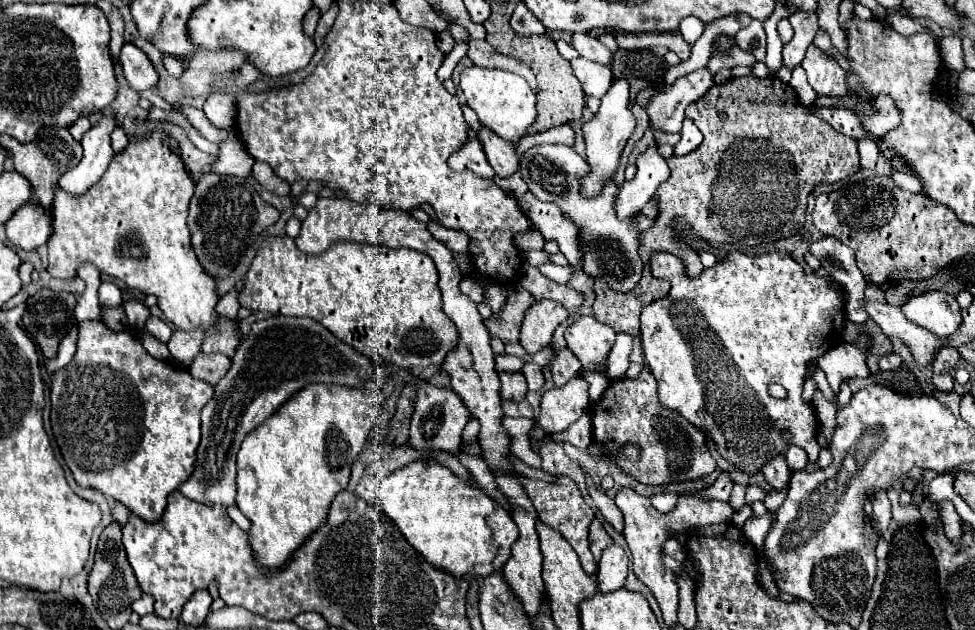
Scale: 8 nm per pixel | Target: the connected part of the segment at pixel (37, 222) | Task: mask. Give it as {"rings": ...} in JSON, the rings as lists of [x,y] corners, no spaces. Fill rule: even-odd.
{"rings":[[[25,204],[11,216],[11,220],[5,224],[5,230],[7,238],[15,246],[23,248],[25,252],[31,252],[49,240],[53,224],[51,218],[45,216],[43,208]]]}

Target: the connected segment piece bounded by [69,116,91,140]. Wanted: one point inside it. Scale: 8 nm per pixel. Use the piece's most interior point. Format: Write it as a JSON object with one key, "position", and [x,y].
{"position":[82,125]}

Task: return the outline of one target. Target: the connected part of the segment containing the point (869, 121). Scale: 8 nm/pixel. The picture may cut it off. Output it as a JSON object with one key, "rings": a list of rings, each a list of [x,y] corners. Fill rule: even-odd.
{"rings":[[[879,94],[877,100],[873,100],[873,102],[875,102],[875,108],[877,108],[877,114],[865,116],[865,114],[857,112],[859,120],[875,136],[885,136],[889,130],[893,130],[895,126],[901,124],[901,110],[893,102],[893,98],[885,96],[885,94]]]}

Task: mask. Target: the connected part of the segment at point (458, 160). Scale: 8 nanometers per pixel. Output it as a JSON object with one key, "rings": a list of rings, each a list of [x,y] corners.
{"rings":[[[469,140],[461,150],[457,150],[451,158],[449,158],[449,166],[453,170],[473,170],[477,176],[481,178],[493,178],[495,172],[493,168],[487,164],[487,156],[483,152],[483,146],[479,144],[479,140]]]}

